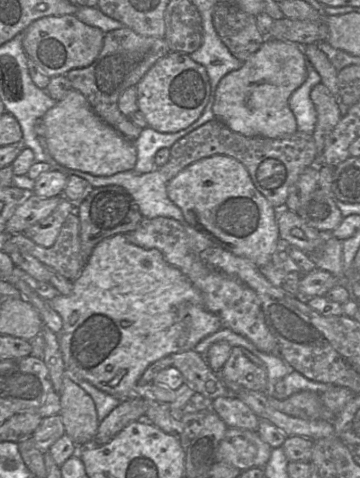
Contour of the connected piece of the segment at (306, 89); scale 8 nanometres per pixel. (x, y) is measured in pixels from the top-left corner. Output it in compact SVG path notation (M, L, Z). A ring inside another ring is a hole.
M308 62L305 82L292 93L288 101L289 107L296 118L298 131L313 134L316 128L317 111L310 99L310 92L319 83L321 83L320 75Z

